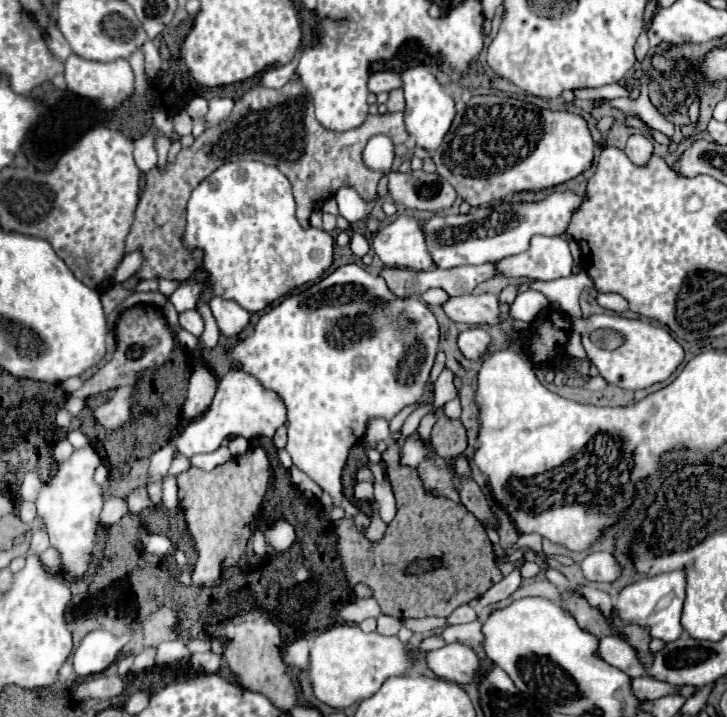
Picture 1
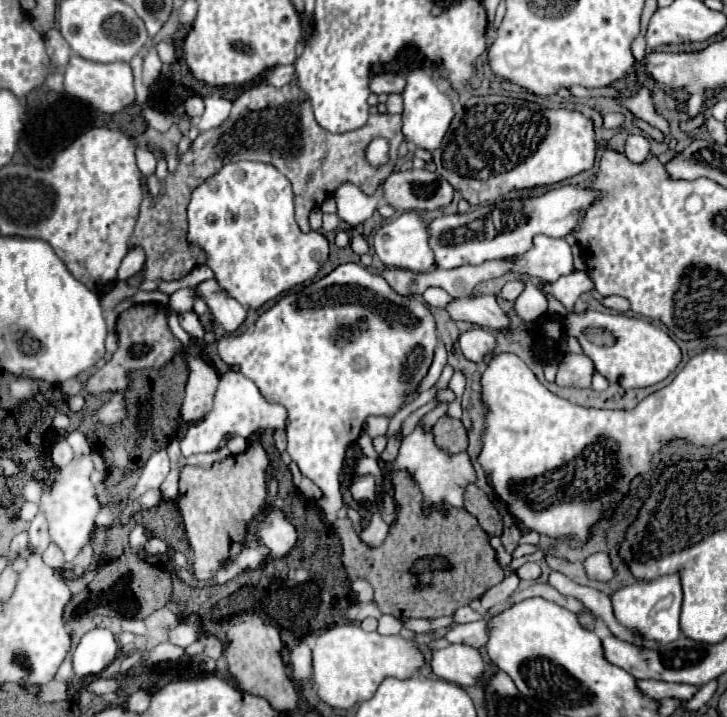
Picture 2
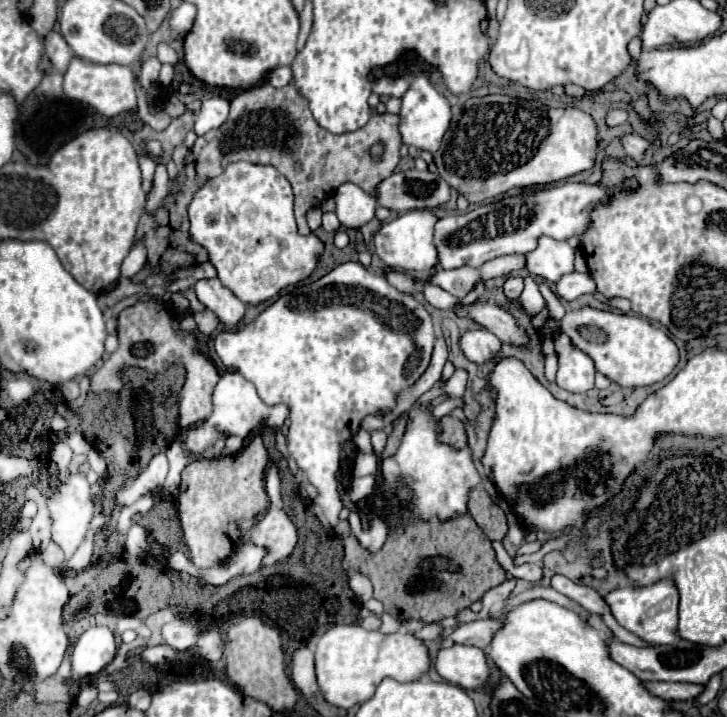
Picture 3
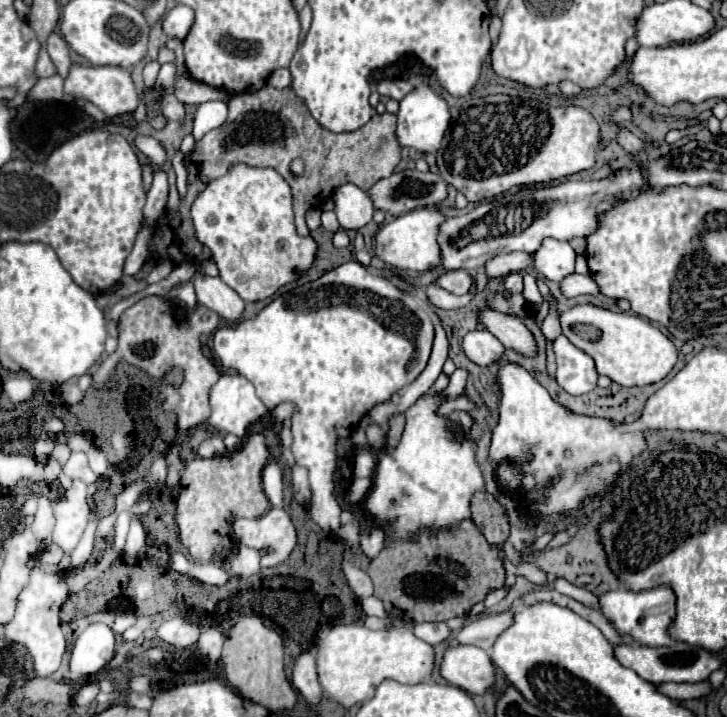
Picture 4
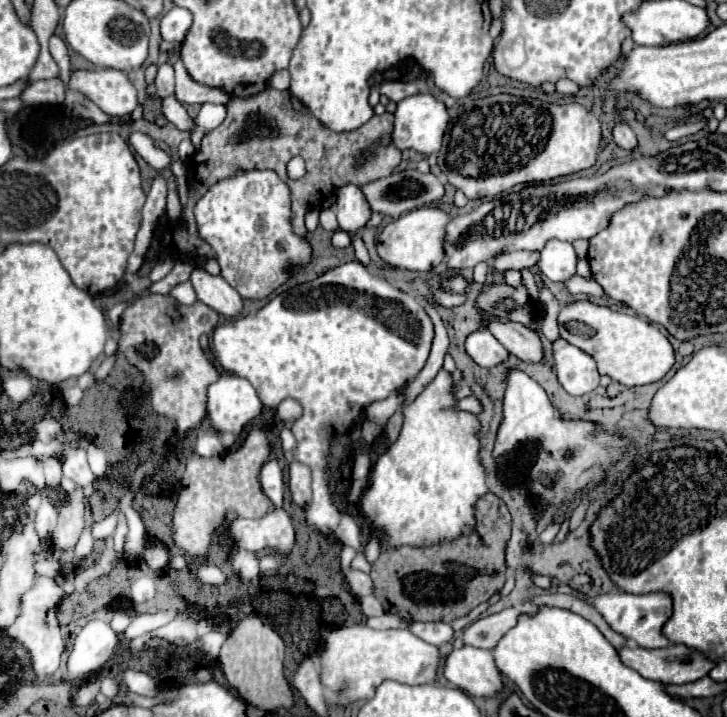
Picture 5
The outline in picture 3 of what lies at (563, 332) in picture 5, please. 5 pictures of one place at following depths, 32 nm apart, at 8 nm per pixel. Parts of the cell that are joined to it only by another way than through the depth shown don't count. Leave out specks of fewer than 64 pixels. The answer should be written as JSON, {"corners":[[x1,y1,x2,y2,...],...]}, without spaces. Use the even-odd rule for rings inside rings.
{"corners":[[584,306,578,310,568,310,564,314,562,332,572,340,572,344,576,348,586,352,594,360,596,370,600,374,608,376,612,382,616,382,624,388,650,386,650,384,662,382,674,370,674,366,678,364,678,358,680,358,676,344,666,336,666,332,662,332,660,328,650,324,650,320,638,318,638,316,604,312,604,310],[582,326,596,326,598,330,604,332,606,340,600,344,586,340,580,334]]}

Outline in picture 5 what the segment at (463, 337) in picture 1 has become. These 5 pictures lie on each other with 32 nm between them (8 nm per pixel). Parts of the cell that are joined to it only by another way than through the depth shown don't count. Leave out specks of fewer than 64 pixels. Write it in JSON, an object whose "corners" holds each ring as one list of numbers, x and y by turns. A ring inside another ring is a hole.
{"corners":[[478,330,466,338,466,352,474,358,476,364,484,368,498,366,508,360,508,350,492,336,490,330]]}

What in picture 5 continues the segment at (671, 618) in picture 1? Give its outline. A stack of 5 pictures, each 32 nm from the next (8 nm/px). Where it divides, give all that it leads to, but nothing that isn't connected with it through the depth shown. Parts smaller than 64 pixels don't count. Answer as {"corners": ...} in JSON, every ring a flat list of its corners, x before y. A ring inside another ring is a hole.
{"corners":[[612,590,608,594,596,596,590,600,590,604,604,616,608,626,622,634,628,640,634,640,642,648,666,648,670,644,662,636,662,626,666,624,668,616,672,614,672,600,664,592,654,592,654,594,624,594,620,590]]}

